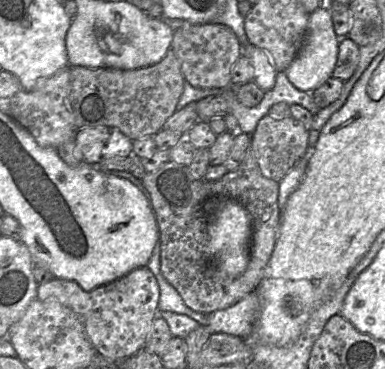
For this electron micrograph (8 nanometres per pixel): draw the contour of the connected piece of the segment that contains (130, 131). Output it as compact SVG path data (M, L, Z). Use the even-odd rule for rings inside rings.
M171 49L159 63L135 70L72 66L71 101L75 124L79 130L96 126L114 127L132 141L154 137L177 111L184 80L180 63Z

